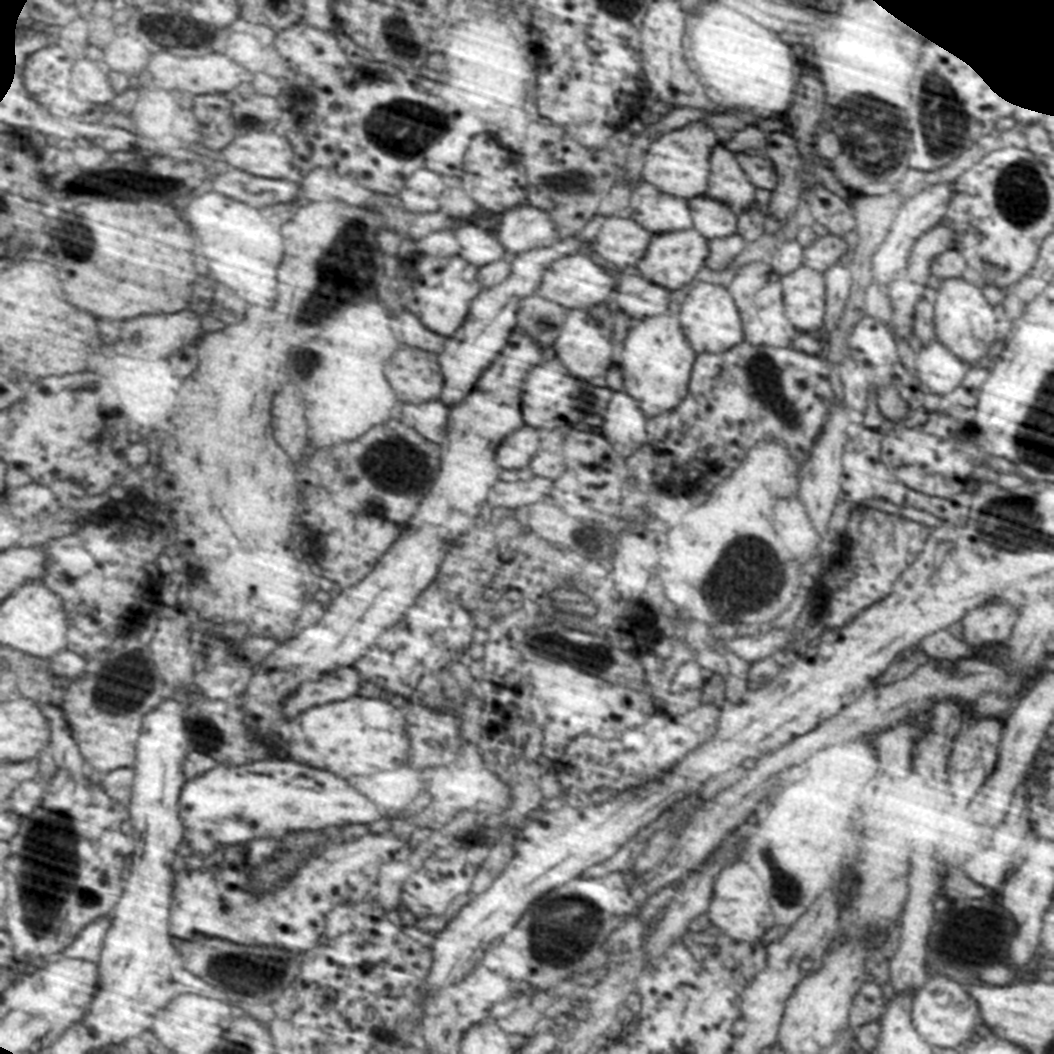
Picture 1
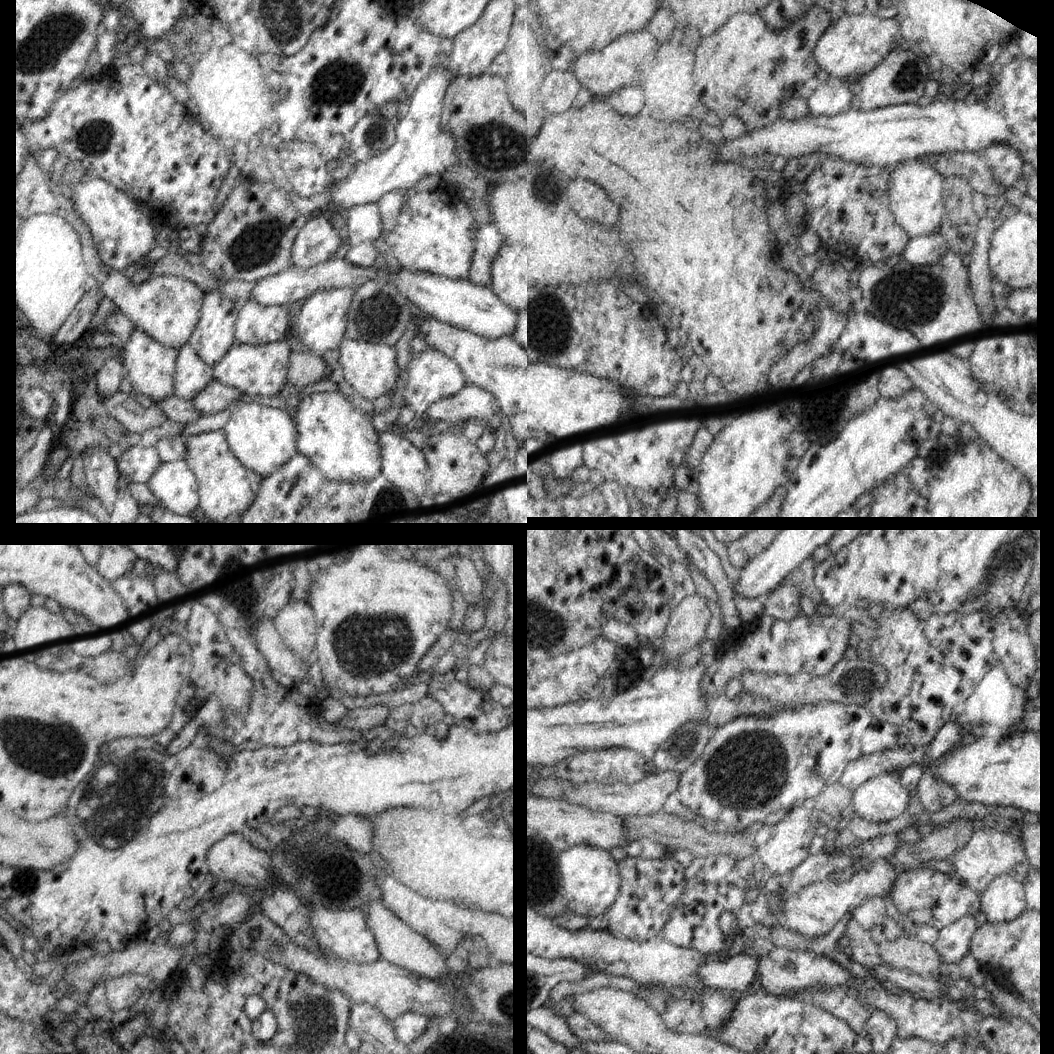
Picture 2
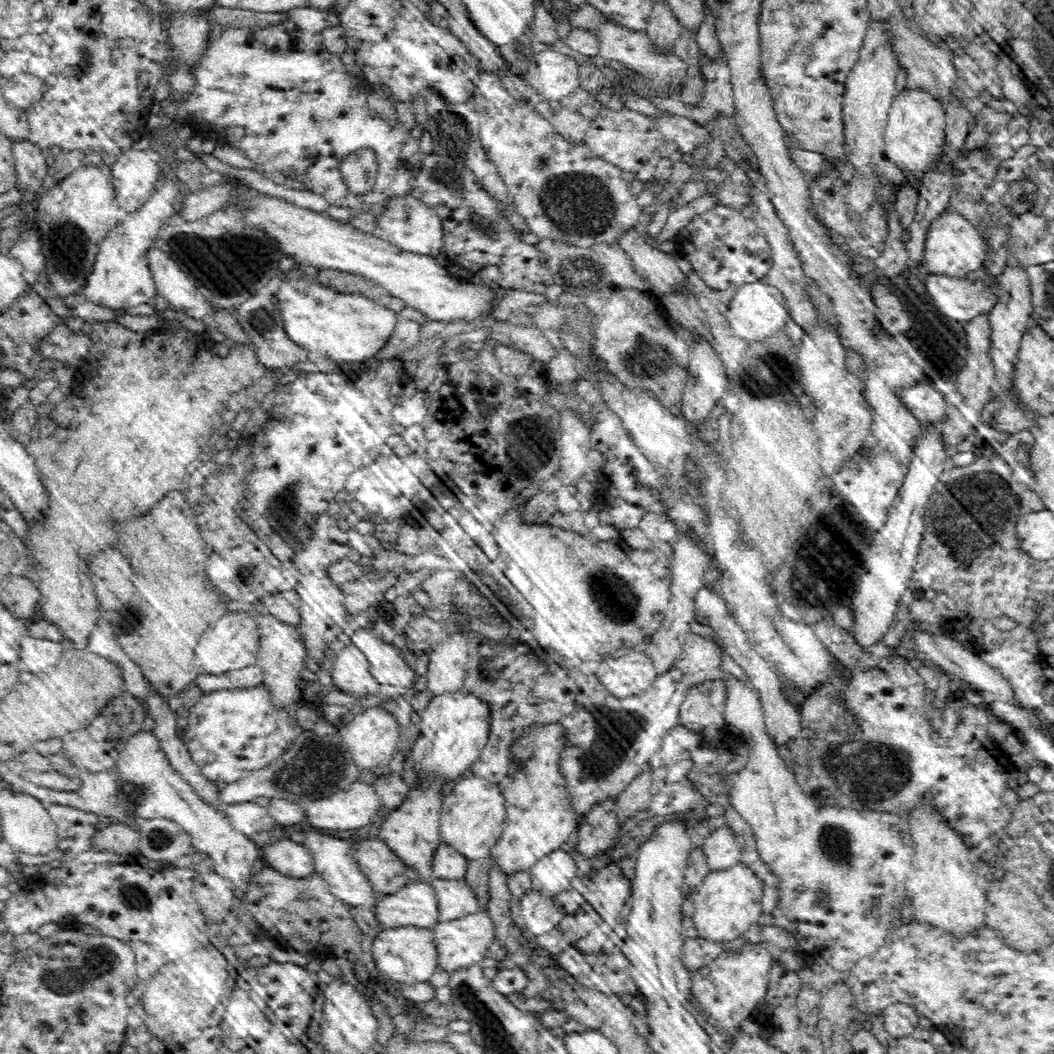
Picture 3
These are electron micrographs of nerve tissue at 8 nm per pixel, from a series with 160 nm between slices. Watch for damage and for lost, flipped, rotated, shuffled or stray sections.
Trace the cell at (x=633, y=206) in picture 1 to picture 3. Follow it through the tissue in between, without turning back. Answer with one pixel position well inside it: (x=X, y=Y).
(x=416, y=906)

